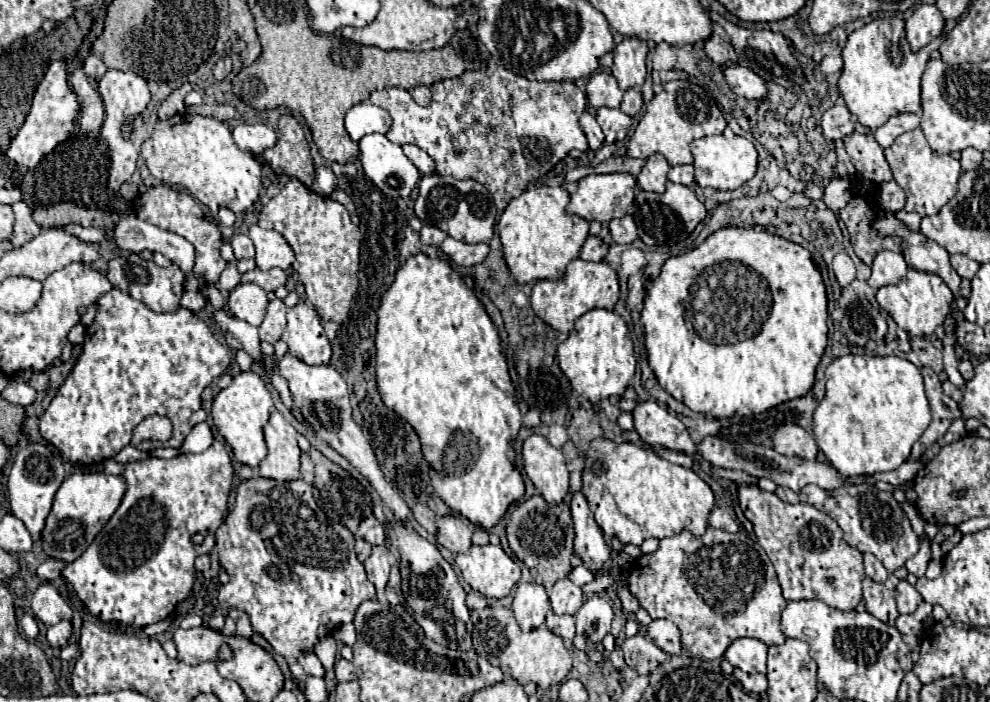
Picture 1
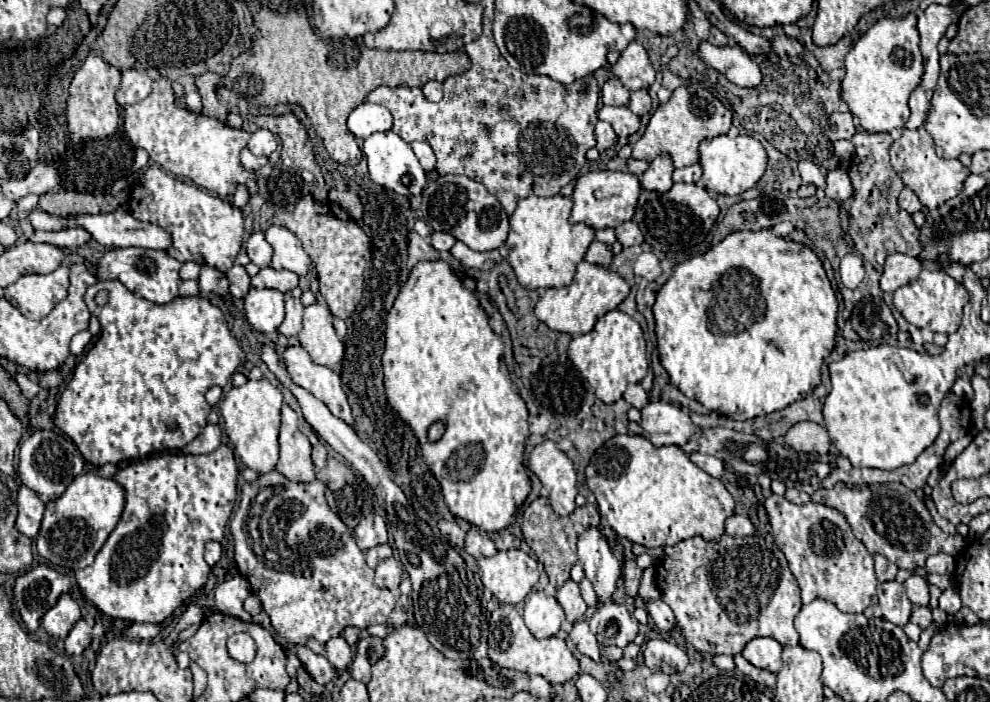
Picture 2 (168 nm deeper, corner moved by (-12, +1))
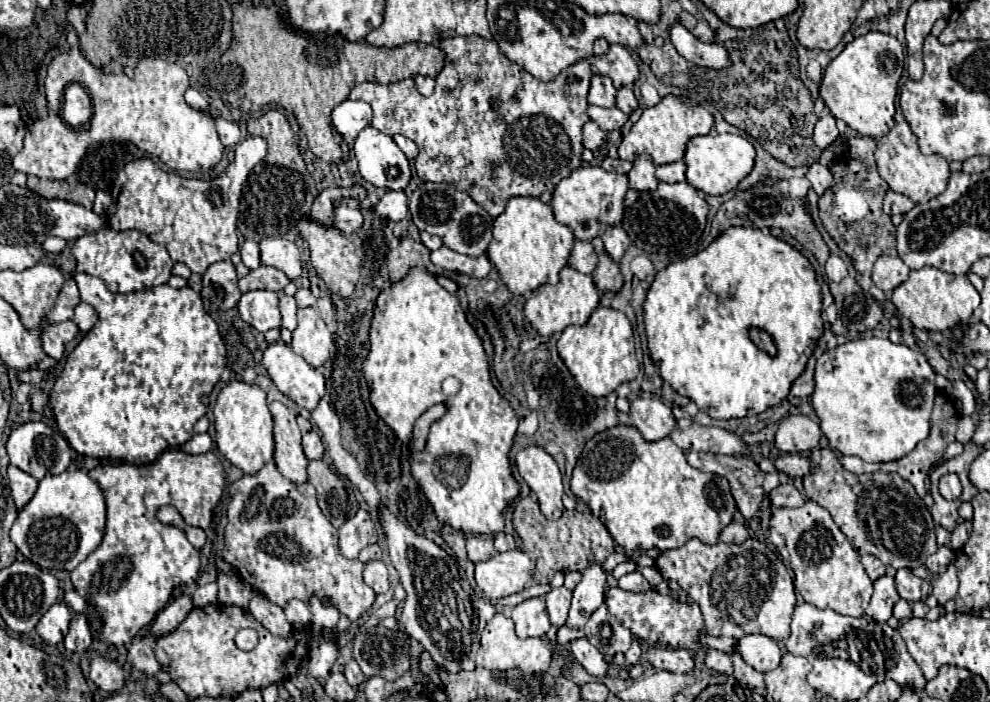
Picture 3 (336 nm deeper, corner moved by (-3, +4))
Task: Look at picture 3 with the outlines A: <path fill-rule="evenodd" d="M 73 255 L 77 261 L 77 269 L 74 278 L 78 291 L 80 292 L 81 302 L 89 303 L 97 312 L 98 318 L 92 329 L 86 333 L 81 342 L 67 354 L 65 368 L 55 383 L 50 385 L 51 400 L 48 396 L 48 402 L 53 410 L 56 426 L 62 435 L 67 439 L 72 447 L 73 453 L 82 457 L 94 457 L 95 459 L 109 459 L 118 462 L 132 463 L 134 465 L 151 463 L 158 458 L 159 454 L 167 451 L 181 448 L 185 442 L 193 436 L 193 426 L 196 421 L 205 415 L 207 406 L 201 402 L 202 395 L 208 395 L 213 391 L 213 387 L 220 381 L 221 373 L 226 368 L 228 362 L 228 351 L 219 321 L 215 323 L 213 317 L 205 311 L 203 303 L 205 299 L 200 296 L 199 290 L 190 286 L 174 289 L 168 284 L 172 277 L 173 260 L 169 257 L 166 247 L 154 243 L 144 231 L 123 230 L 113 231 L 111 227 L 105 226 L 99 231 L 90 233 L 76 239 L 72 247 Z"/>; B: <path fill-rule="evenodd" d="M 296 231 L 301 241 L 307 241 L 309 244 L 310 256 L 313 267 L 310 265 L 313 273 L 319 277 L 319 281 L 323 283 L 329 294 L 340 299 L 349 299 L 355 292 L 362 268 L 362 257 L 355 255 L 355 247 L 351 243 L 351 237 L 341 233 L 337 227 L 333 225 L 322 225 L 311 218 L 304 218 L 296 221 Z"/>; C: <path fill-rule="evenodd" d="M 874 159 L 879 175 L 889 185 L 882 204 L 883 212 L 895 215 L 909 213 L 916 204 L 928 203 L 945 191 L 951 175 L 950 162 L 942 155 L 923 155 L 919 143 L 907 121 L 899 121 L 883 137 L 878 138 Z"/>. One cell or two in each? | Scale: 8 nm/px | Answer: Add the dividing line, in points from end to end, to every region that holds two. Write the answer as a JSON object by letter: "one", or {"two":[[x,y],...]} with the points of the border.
{"A":{"two":[[76,272],[98,277],[113,292],[135,292],[167,284]]},"B":"one","C":{"two":[[890,190],[901,192],[916,203]]}}

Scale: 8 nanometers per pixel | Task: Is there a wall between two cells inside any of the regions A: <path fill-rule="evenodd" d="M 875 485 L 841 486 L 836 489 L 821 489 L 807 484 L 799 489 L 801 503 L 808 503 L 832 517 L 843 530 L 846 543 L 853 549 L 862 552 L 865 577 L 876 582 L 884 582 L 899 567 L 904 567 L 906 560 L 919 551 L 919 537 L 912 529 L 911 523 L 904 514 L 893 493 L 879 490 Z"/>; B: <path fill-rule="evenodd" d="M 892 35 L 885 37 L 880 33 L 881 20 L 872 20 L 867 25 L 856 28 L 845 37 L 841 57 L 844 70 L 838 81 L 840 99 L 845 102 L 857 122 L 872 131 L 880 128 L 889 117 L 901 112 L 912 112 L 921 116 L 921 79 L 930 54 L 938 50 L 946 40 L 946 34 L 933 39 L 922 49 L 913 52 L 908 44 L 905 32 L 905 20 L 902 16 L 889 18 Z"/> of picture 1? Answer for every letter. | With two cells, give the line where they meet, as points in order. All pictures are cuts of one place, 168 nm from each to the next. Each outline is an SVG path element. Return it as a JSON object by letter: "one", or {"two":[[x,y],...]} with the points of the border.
{"A":{"two":[[863,554],[869,551],[889,573]]},"B":"one"}

